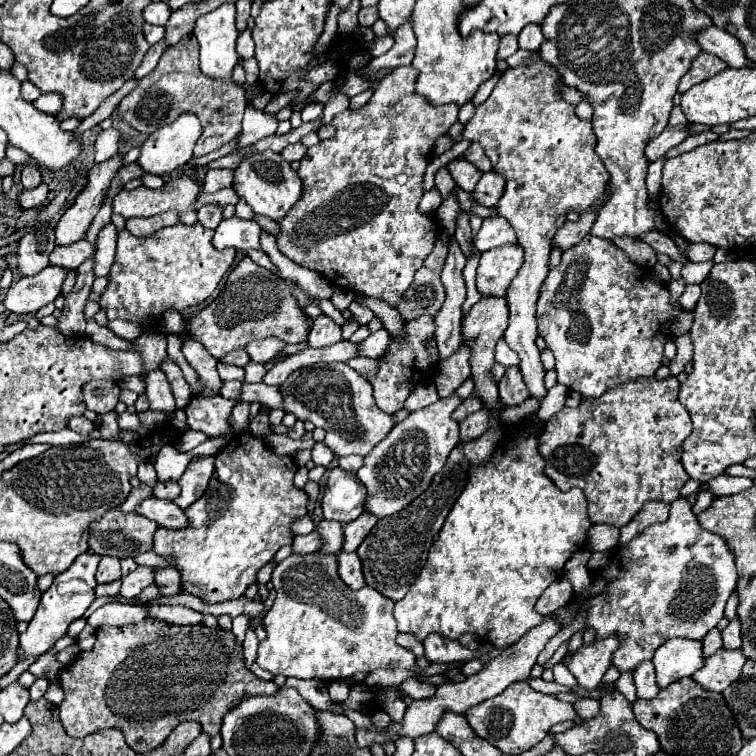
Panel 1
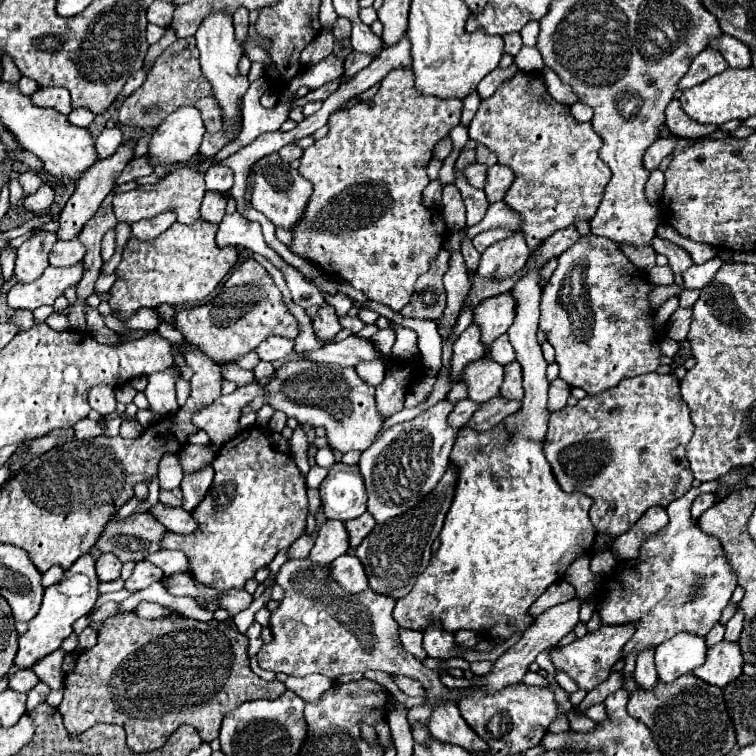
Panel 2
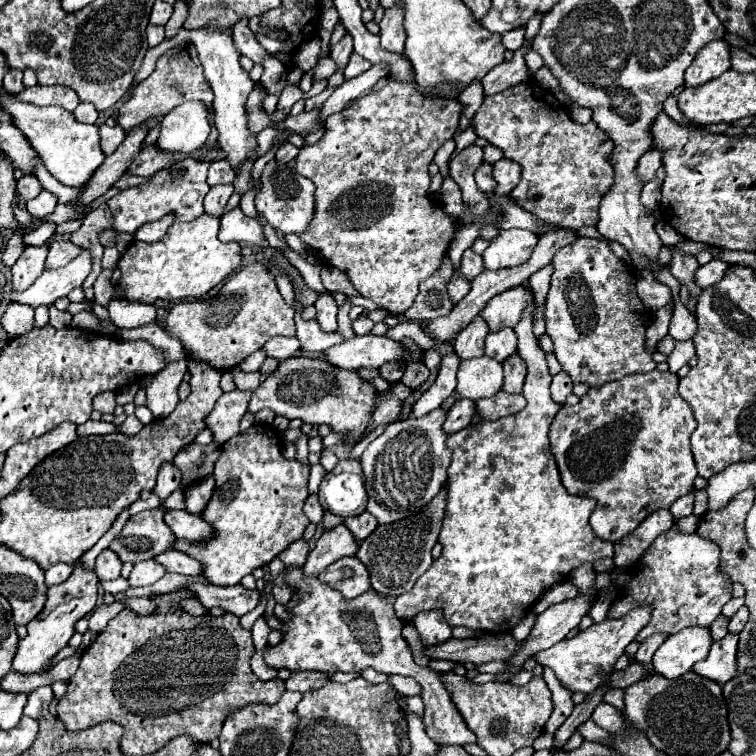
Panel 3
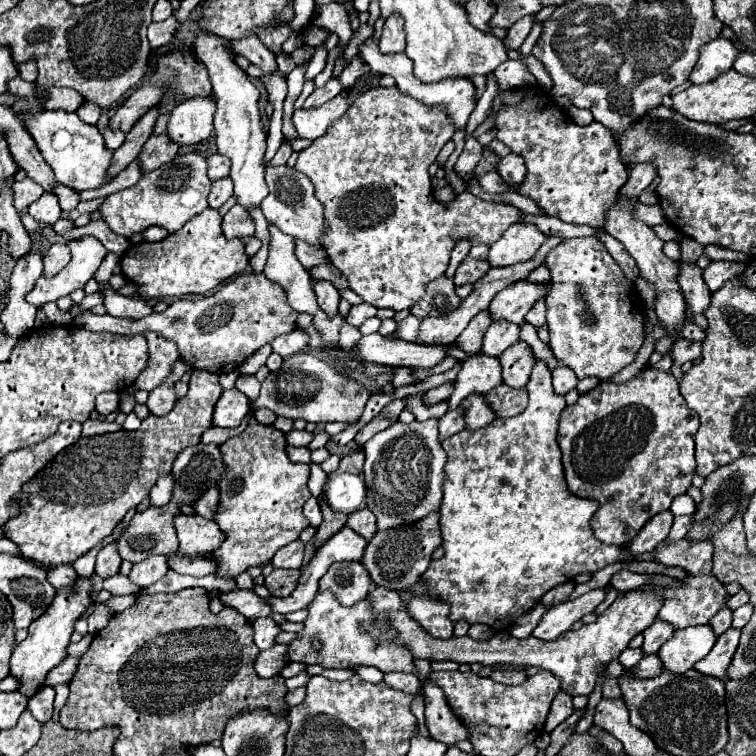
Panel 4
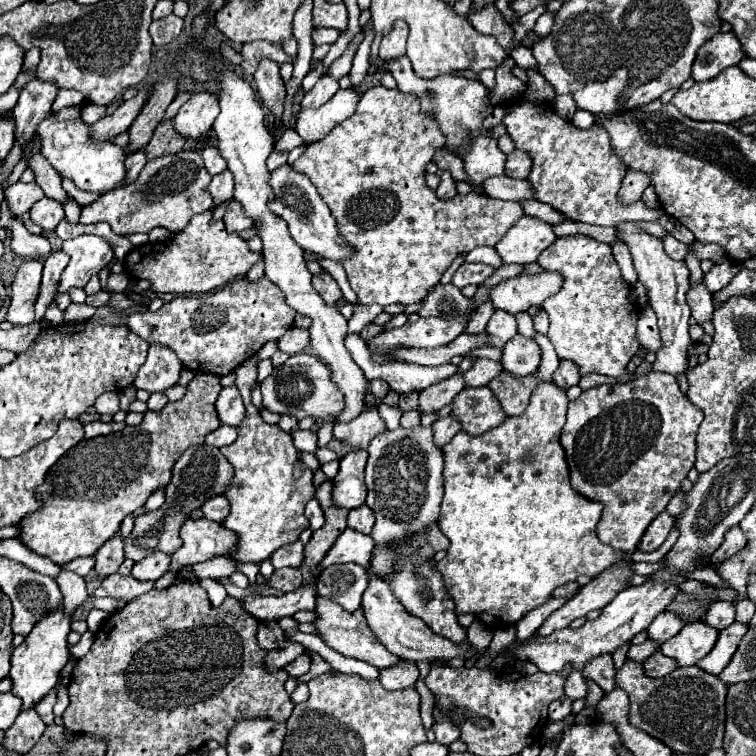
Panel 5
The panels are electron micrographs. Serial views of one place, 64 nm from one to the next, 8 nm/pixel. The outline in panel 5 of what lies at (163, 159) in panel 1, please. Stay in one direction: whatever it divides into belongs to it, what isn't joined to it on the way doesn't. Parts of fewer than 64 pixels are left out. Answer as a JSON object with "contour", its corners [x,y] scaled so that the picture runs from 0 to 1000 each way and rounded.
{"contour":[[[267,119],[251,127],[251,132],[228,156],[228,164],[238,180],[262,185],[280,169],[286,153],[288,153],[288,127]]]}

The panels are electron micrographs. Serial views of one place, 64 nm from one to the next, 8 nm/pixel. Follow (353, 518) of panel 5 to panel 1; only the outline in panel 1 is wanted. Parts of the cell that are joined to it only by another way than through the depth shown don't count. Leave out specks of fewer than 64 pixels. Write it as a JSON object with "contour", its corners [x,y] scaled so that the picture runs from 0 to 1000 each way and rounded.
{"contour":[[[476,680],[471,688],[455,693],[455,720],[452,730],[471,730],[479,714],[487,709],[492,696],[500,690],[497,683],[492,680]]]}

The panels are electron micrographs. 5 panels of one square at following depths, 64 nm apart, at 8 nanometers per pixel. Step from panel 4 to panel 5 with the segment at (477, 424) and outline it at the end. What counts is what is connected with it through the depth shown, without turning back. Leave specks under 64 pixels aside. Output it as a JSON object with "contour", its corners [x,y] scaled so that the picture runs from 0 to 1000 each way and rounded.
{"contour":[[[619,513],[601,526],[598,550],[611,558],[611,569],[622,574],[640,574],[659,563],[669,548],[661,542],[656,524],[643,513]]]}

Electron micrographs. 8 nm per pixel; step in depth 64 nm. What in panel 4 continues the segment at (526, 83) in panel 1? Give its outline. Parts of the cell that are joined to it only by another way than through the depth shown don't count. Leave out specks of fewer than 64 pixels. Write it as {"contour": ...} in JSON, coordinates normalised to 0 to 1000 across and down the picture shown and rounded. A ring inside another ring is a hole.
{"contour":[[[706,114],[661,122],[646,153],[653,153],[651,169],[656,169],[656,185],[693,209],[696,235],[685,257],[704,262],[722,286],[735,286],[751,296],[796,302],[802,278],[812,270],[815,254],[831,238],[831,228],[820,212],[820,196],[804,169],[788,161],[780,167],[759,164],[754,151],[735,138],[735,130],[725,119],[720,124],[717,116]],[[717,476],[706,479],[696,516],[701,532],[690,548],[667,556],[656,553],[651,561],[627,571],[614,566],[585,585],[593,601],[593,614],[587,619],[587,661],[582,669],[587,735],[569,743],[556,772],[548,772],[540,788],[537,783],[532,786],[534,807],[540,804],[545,786],[569,788],[595,799],[595,820],[601,823],[632,823],[648,828],[653,836],[672,836],[683,817],[704,807],[728,778],[757,767],[770,757],[786,759],[823,738],[825,725],[804,722],[786,712],[780,685],[791,675],[788,661],[759,656],[749,643],[741,593],[735,587],[738,556],[749,532],[746,524],[733,519],[730,492]]]}

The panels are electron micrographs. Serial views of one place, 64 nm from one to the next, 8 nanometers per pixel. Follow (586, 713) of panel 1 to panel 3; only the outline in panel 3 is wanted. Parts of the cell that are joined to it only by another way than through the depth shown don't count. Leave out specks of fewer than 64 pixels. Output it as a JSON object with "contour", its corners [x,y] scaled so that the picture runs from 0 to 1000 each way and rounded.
{"contour":[[[796,929],[796,931],[791,931],[791,934],[786,937],[783,952],[786,952],[794,963],[799,963],[799,966],[804,966],[804,968],[810,968],[810,971],[820,971],[820,968],[825,966],[823,942],[815,939],[812,934],[802,931],[802,929]]]}

